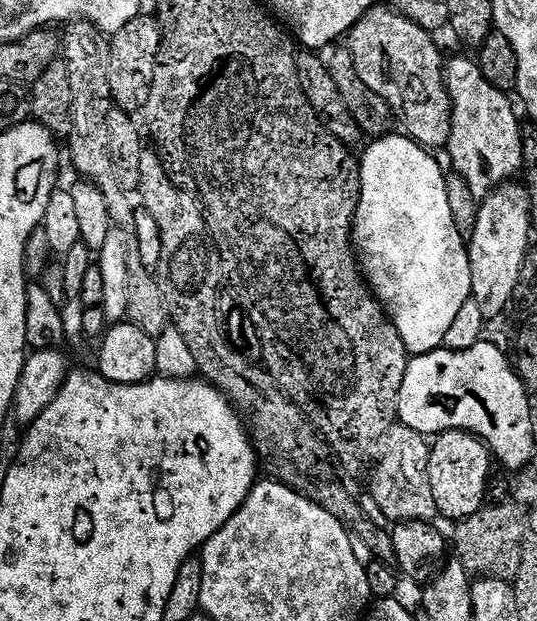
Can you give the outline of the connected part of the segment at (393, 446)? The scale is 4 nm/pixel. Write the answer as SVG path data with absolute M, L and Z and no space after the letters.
M394 423L389 428L379 460L372 470L374 473L371 493L390 523L405 521L433 523L438 520L437 504L435 495L431 491L431 479L429 478L430 448L426 434L400 423Z

